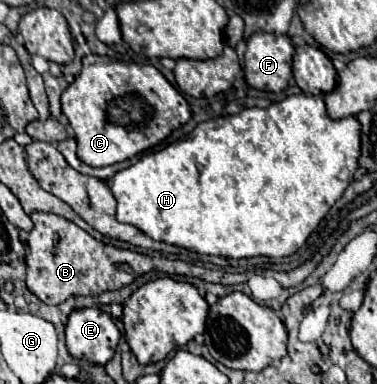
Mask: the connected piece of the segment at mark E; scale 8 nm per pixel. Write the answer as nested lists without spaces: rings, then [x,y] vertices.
[[[97,306],[75,308],[65,328],[67,350],[73,358],[93,364],[107,364],[115,354],[121,332],[113,318]]]

